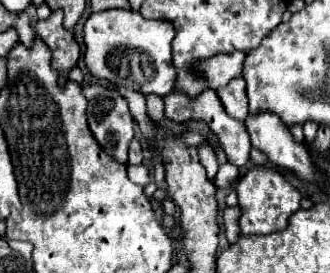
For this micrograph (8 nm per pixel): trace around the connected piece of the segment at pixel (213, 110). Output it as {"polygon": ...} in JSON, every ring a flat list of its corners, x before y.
{"polygon":[[208,89,208,91,202,91,196,97,190,97,190,95,174,91,174,93,170,93,170,95,164,97,164,103,166,103,166,109,164,109,166,119,170,119,174,123,186,123,186,121,202,121,202,123,206,123,208,129,212,133,216,133,216,137,218,137,224,153,226,153,228,163,232,163,236,167,242,167,242,165,248,163,250,149,252,149,250,139,248,139,248,131,246,131,246,127,244,127,242,121,228,117,228,113,224,111,224,107,222,107,222,103,220,103,220,99,216,95,216,91]]}

